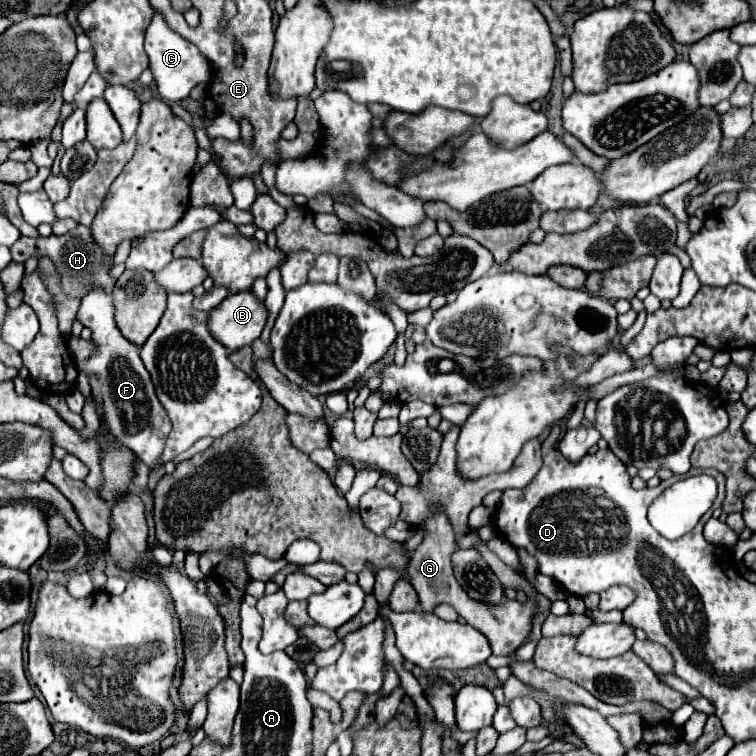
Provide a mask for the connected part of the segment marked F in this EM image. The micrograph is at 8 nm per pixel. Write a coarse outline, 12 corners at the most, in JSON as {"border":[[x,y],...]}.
{"border":[[95,284],[77,320],[103,428],[153,468],[171,422],[139,348]]}

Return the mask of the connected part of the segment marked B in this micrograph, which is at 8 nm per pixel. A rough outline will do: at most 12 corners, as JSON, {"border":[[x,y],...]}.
{"border":[[251,290],[229,294],[209,330],[231,352],[251,346],[267,306]]}

